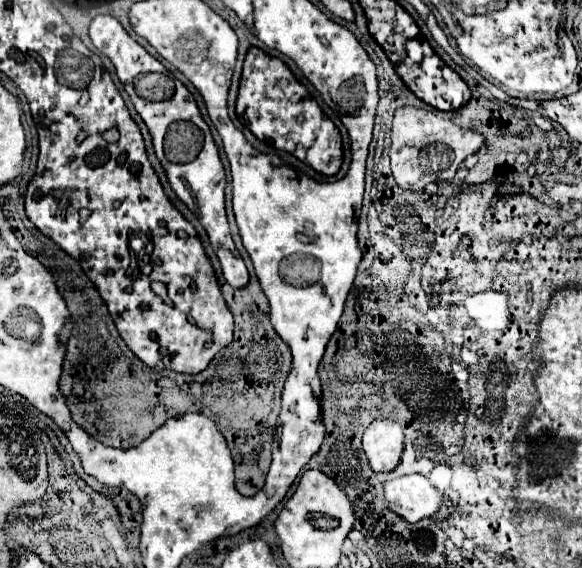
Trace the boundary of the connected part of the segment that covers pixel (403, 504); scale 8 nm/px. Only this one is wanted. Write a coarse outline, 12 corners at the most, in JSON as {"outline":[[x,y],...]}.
{"outline":[[420,474],[386,482],[390,510],[434,516],[444,496]]}

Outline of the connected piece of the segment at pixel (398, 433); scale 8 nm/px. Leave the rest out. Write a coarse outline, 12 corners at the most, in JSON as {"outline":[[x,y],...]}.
{"outline":[[376,420],[362,436],[374,472],[392,472],[404,450],[394,420]]}

